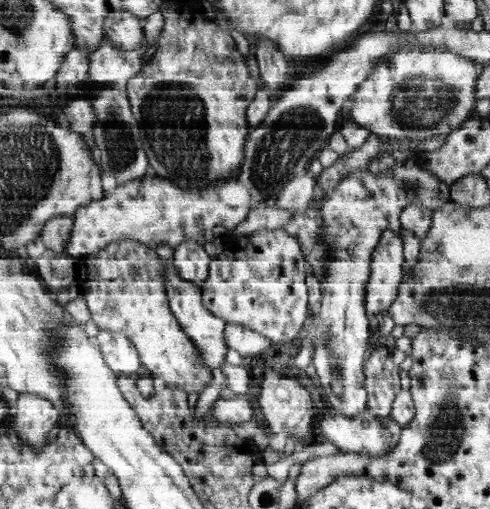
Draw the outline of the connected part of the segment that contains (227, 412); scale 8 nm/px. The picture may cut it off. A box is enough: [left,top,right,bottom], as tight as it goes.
[215,396,261,426]

